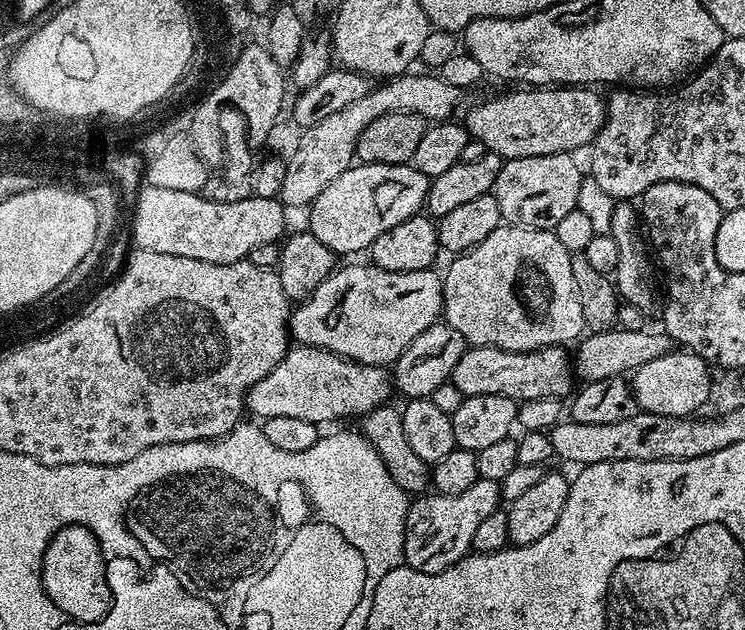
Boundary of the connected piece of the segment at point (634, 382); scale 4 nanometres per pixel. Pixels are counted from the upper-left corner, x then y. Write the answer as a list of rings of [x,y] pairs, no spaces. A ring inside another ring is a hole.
[[[673,350],[646,362],[646,366],[636,369],[631,377],[632,395],[636,398],[639,411],[667,416],[692,416],[708,400],[712,392],[710,366],[700,356],[687,350]]]

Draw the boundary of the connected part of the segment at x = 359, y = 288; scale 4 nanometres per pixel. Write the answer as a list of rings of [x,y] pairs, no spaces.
[[[371,262],[365,264],[348,264],[337,267],[335,272],[331,272],[326,278],[326,282],[322,282],[313,292],[311,292],[307,300],[297,303],[290,312],[290,336],[297,345],[307,346],[309,348],[325,348],[328,352],[333,352],[339,356],[345,356],[347,360],[357,360],[359,364],[378,364],[381,366],[395,365],[396,360],[406,350],[406,346],[410,346],[410,342],[414,342],[414,338],[418,338],[418,334],[422,334],[422,330],[426,330],[432,324],[437,323],[441,319],[444,310],[444,281],[439,271],[427,268],[426,270],[410,270],[409,272],[387,272],[381,268],[377,268]]]

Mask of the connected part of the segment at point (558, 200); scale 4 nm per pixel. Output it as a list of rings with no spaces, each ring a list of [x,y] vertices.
[[[563,152],[538,158],[504,160],[494,189],[501,221],[523,228],[556,229],[558,222],[576,208],[578,190],[586,178],[585,173],[580,173],[576,159],[573,153]]]

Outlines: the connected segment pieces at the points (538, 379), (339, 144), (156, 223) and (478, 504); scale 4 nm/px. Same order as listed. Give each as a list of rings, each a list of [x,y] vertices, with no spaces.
[[[469,347],[458,358],[458,366],[454,366],[450,383],[462,390],[464,397],[477,396],[478,394],[498,394],[511,400],[521,402],[523,400],[550,398],[568,398],[573,395],[572,376],[574,380],[574,364],[563,347],[539,348],[533,352],[507,352],[501,348],[477,348]]]
[[[405,74],[387,79],[378,88],[371,87],[365,97],[357,98],[348,103],[343,110],[322,118],[314,126],[303,129],[299,133],[300,141],[296,144],[292,156],[287,157],[286,182],[282,186],[279,199],[289,209],[310,206],[338,174],[342,174],[353,163],[358,138],[362,138],[362,130],[374,122],[374,118],[382,118],[382,114],[398,114],[409,112],[418,114],[429,122],[451,120],[457,114],[456,107],[460,104],[461,89],[450,86],[439,74],[424,74],[428,76],[412,76]]]
[[[144,186],[135,200],[135,247],[154,250],[154,254],[178,254],[178,258],[194,258],[198,262],[229,264],[248,259],[250,250],[276,244],[285,235],[286,208],[279,199],[253,194],[238,202],[218,202],[195,192]]]
[[[476,480],[474,486],[462,490],[462,494],[420,494],[409,503],[404,527],[404,559],[407,567],[425,572],[438,574],[446,570],[451,564],[457,564],[464,556],[472,552],[472,539],[478,531],[478,525],[488,515],[494,514],[502,504],[500,485],[494,480]]]

